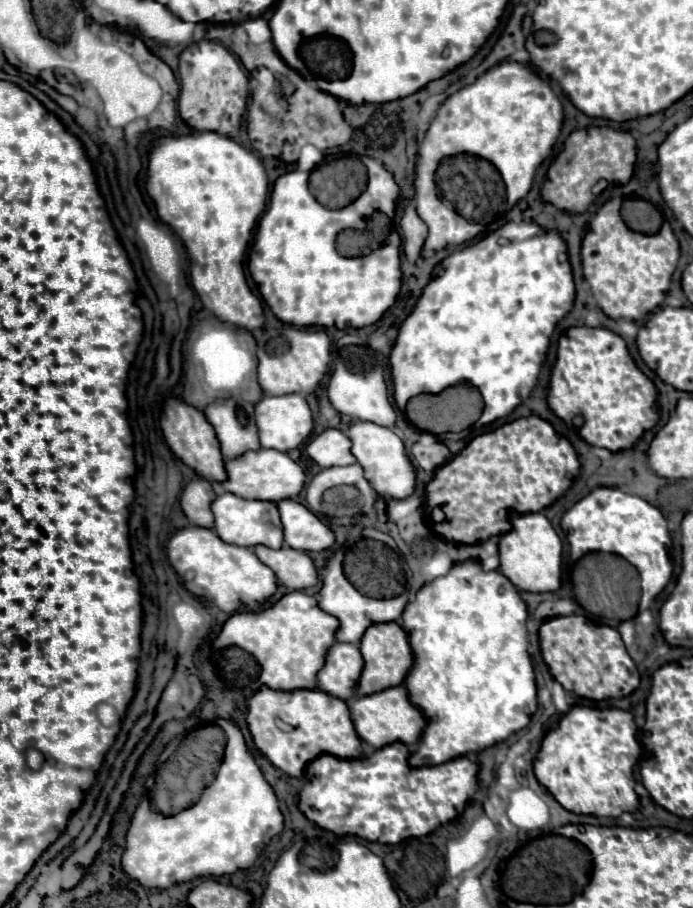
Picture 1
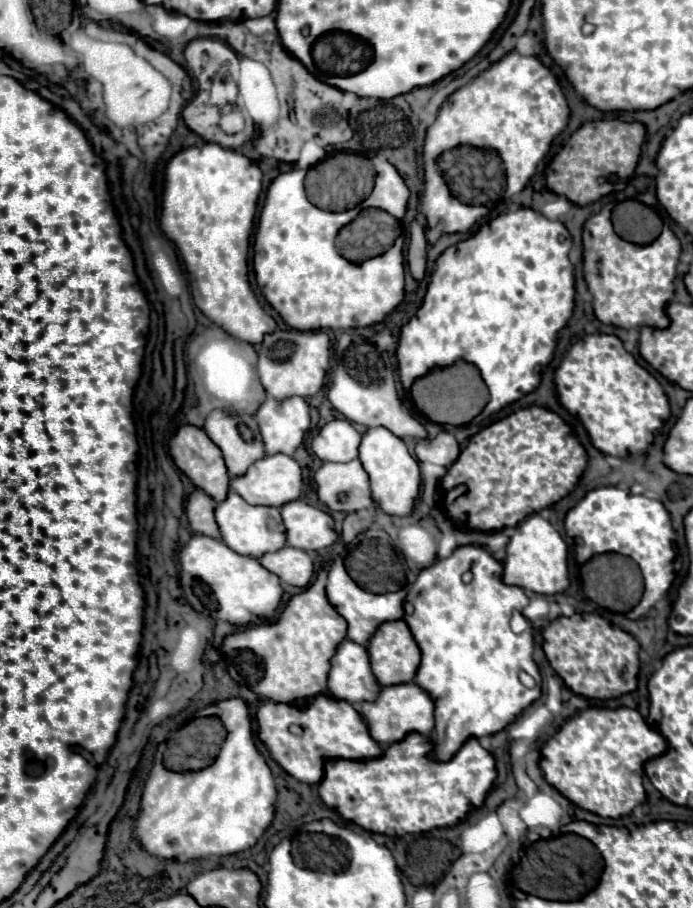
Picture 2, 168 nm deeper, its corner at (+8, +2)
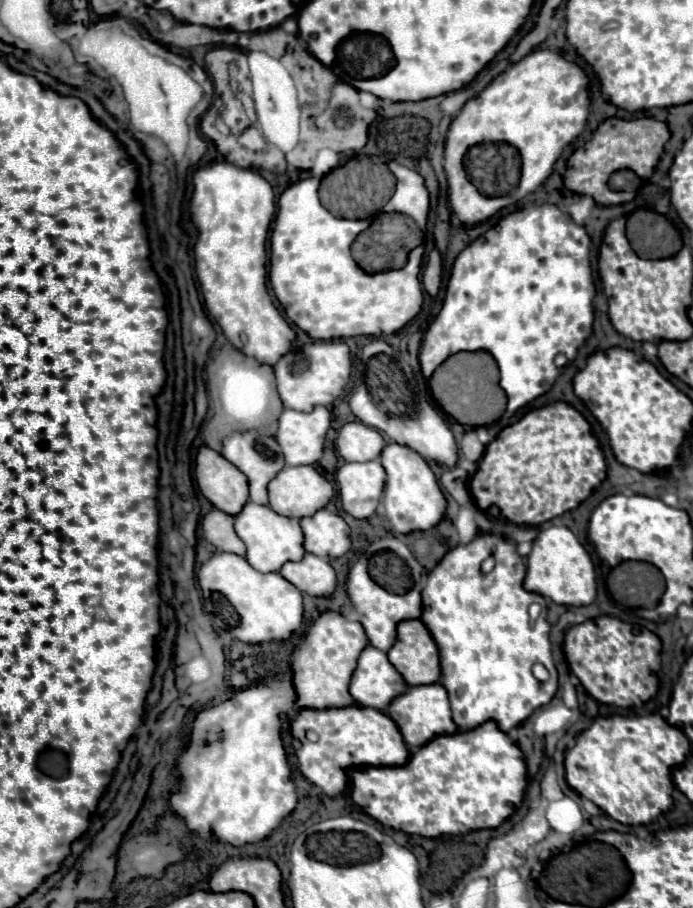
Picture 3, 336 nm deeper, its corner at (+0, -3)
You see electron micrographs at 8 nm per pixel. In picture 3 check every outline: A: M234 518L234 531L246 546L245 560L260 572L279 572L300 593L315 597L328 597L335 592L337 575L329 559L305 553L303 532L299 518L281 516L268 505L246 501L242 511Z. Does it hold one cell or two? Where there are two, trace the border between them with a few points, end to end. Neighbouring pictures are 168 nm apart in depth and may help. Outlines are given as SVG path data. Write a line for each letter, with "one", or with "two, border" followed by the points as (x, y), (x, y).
A: two, border (305, 553), (300, 559), (286, 561), (278, 569), (279, 571)

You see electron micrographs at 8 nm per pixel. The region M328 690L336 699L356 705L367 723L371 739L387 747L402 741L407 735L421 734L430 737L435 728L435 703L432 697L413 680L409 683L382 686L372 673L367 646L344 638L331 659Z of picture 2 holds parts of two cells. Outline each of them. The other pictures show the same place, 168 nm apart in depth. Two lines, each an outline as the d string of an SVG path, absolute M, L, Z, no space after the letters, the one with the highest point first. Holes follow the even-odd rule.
M344 638L331 659L329 694L358 706L375 700L382 688L372 673L367 646Z
M413 680L409 683L383 686L375 700L358 704L359 714L367 723L371 739L387 747L402 741L407 735L421 734L430 737L435 728L435 703L432 697Z

